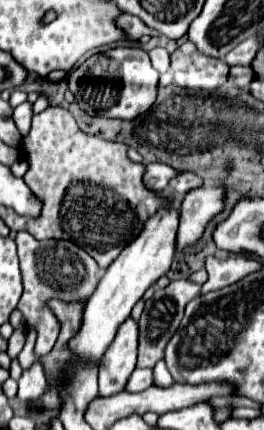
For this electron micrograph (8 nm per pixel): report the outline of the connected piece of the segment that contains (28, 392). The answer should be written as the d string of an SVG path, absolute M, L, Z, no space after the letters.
M39 362L27 368L19 378L19 392L17 398L21 400L37 400L37 396L45 390L45 372Z

